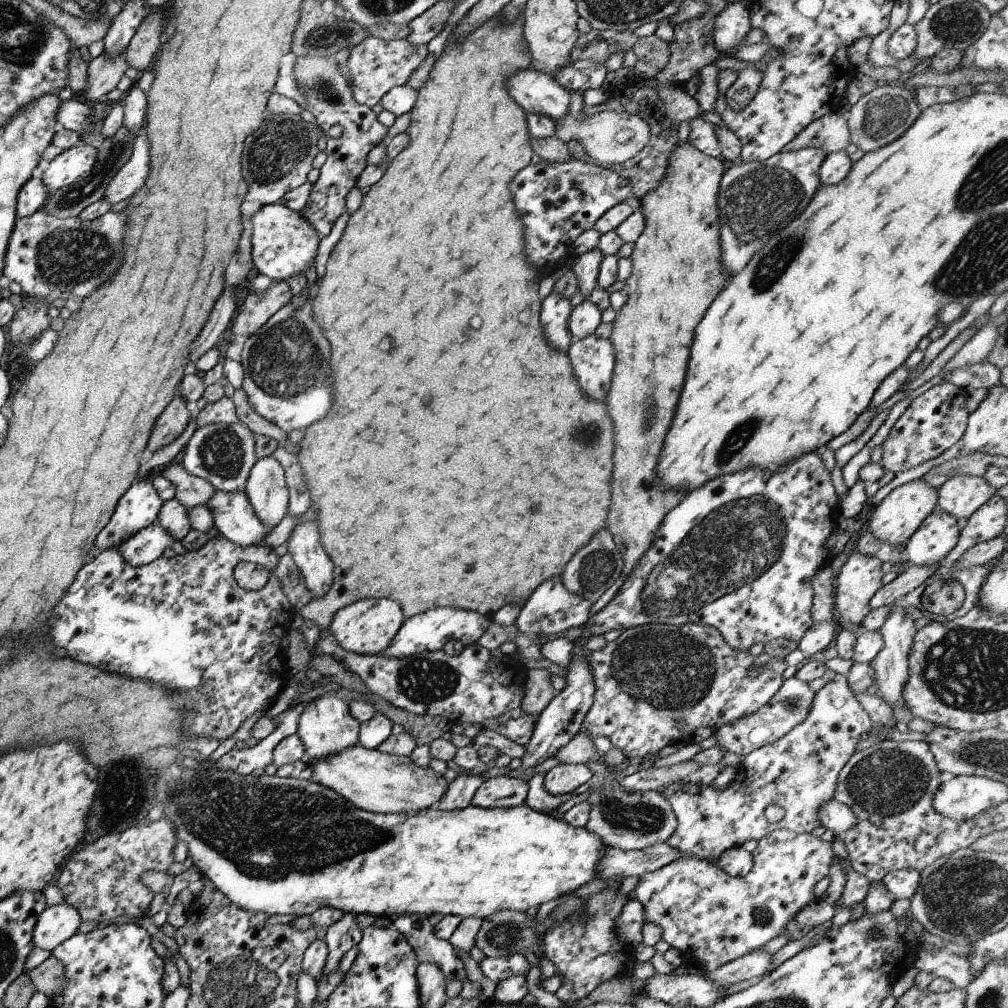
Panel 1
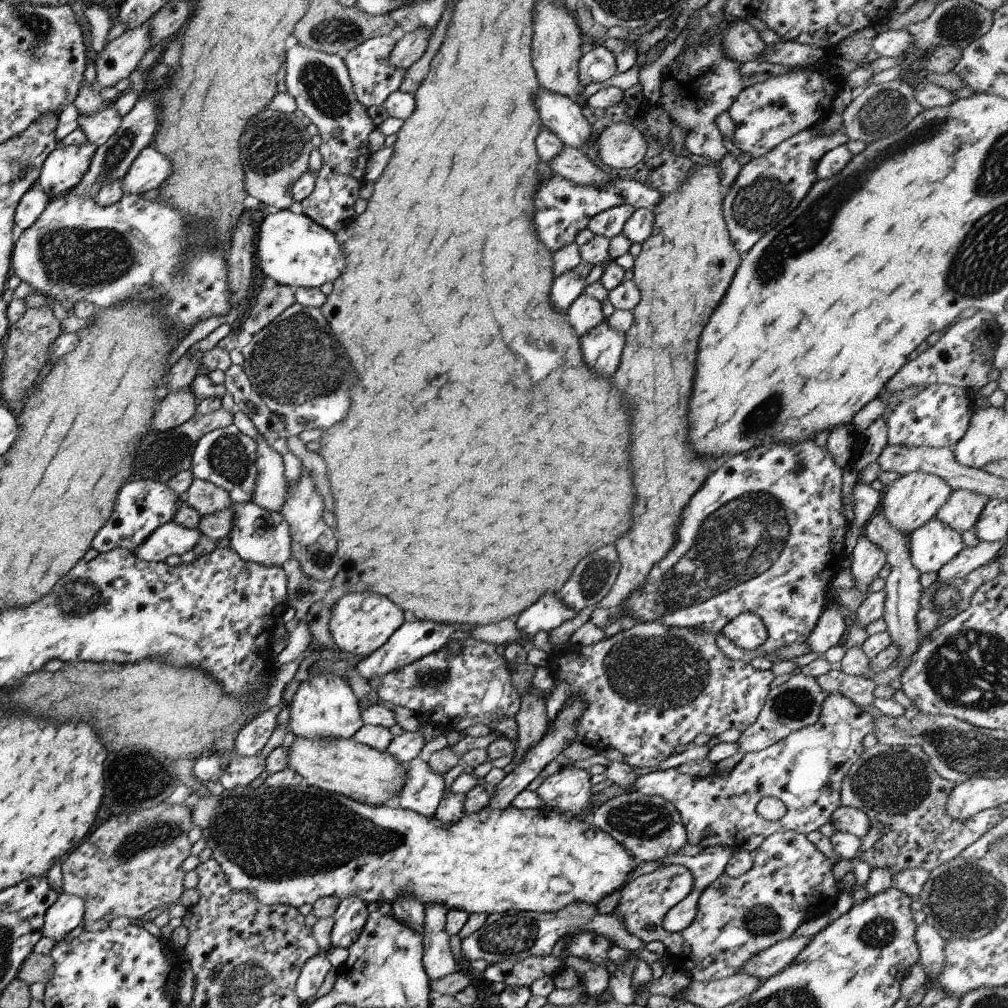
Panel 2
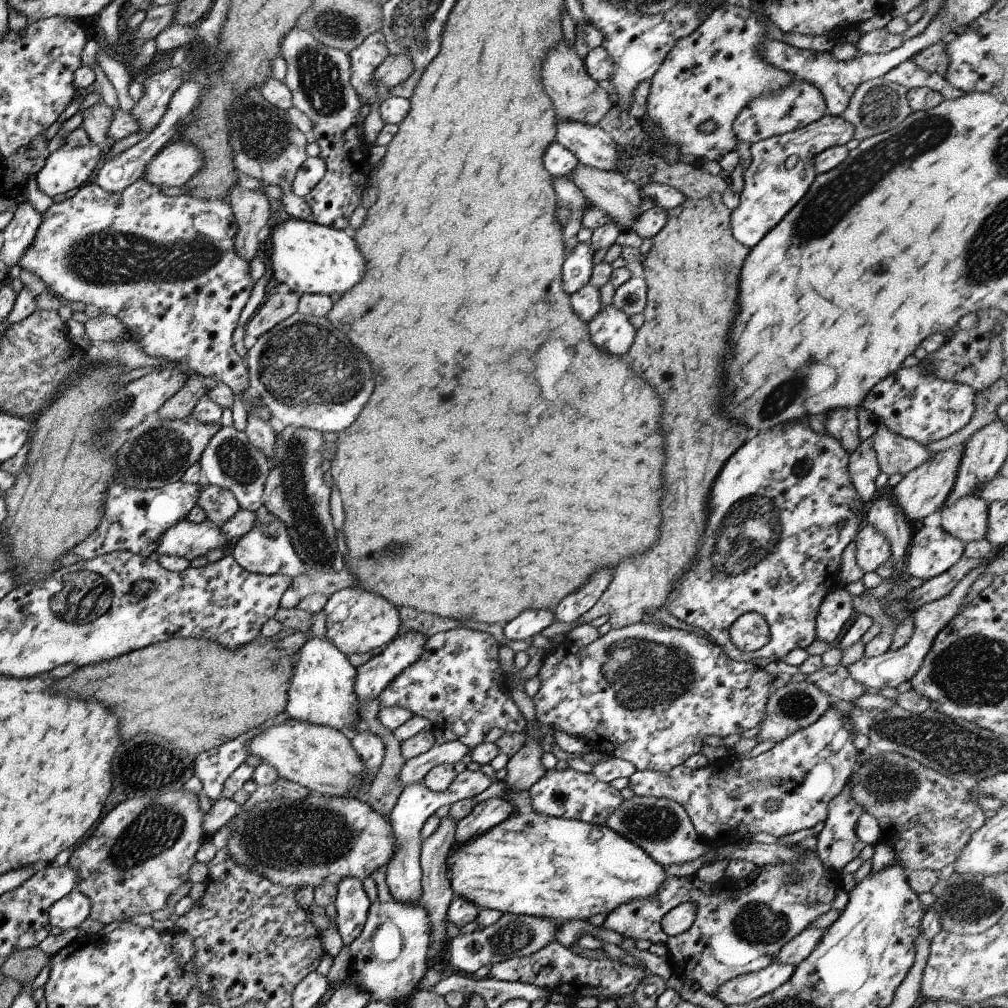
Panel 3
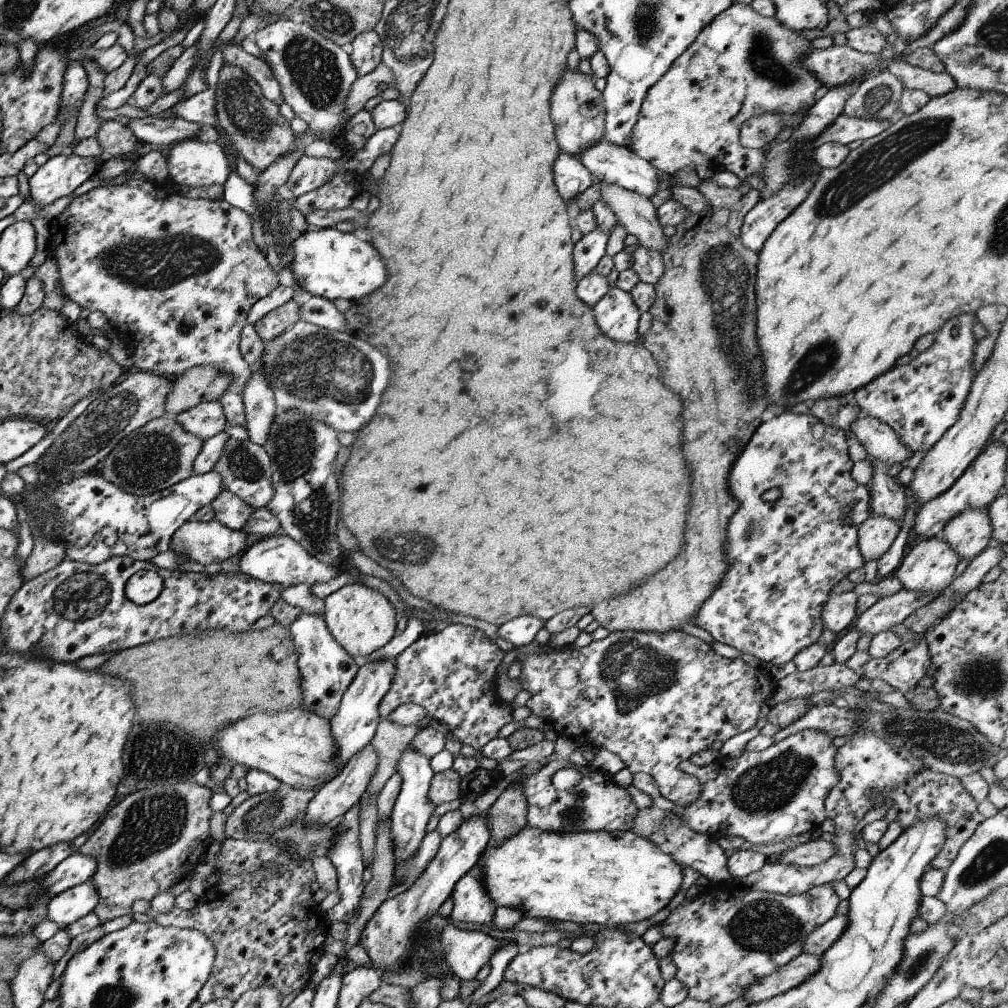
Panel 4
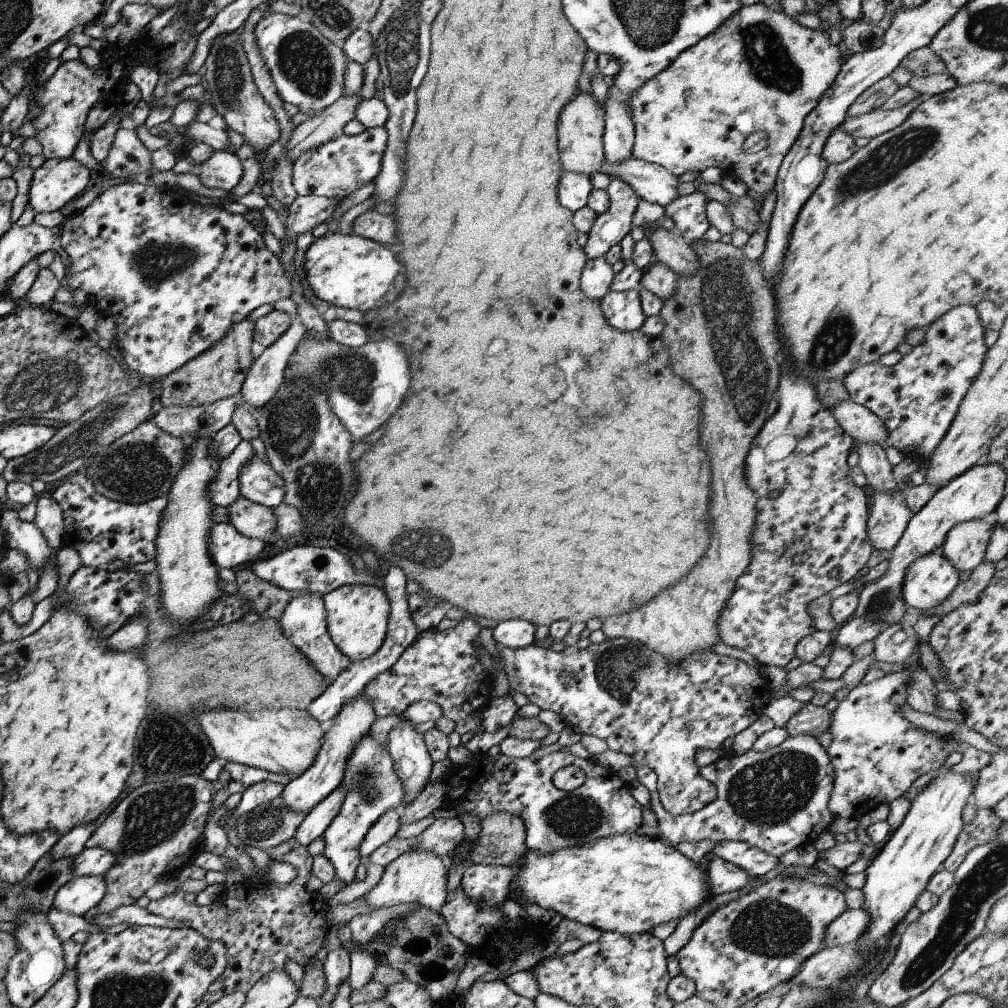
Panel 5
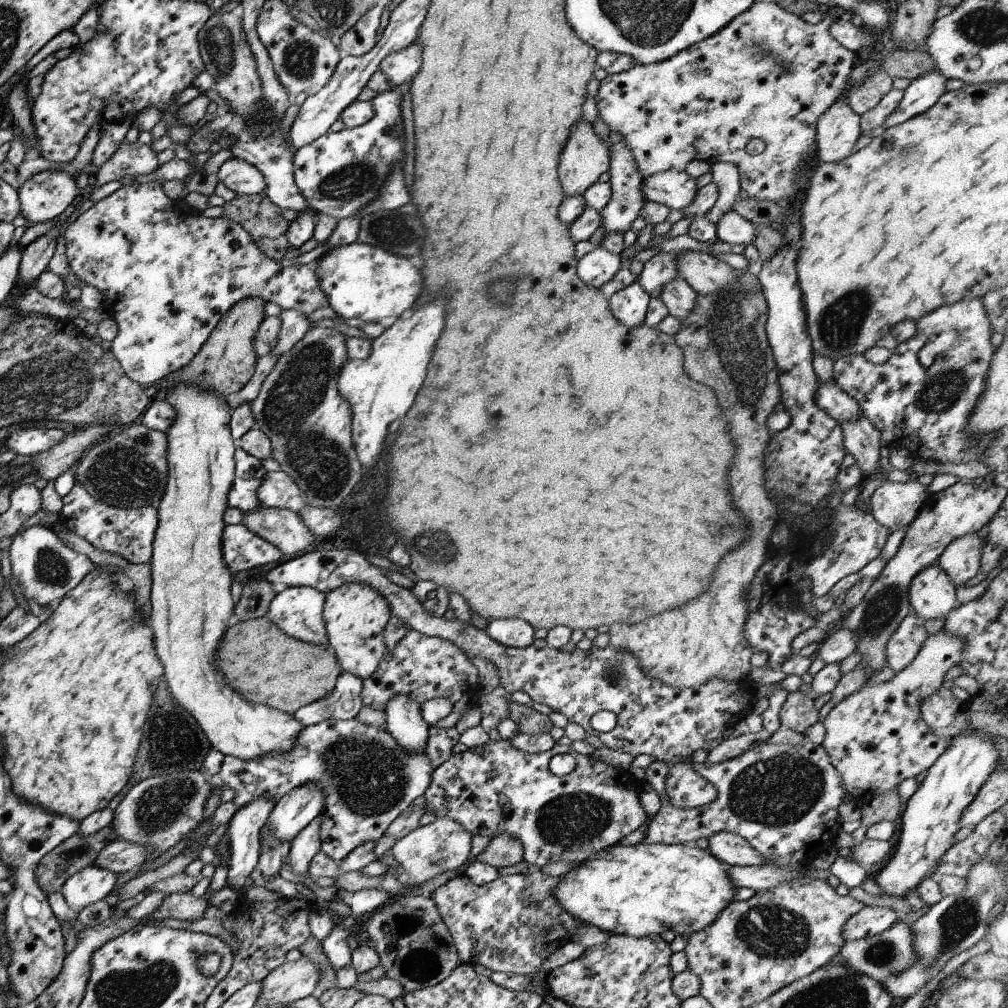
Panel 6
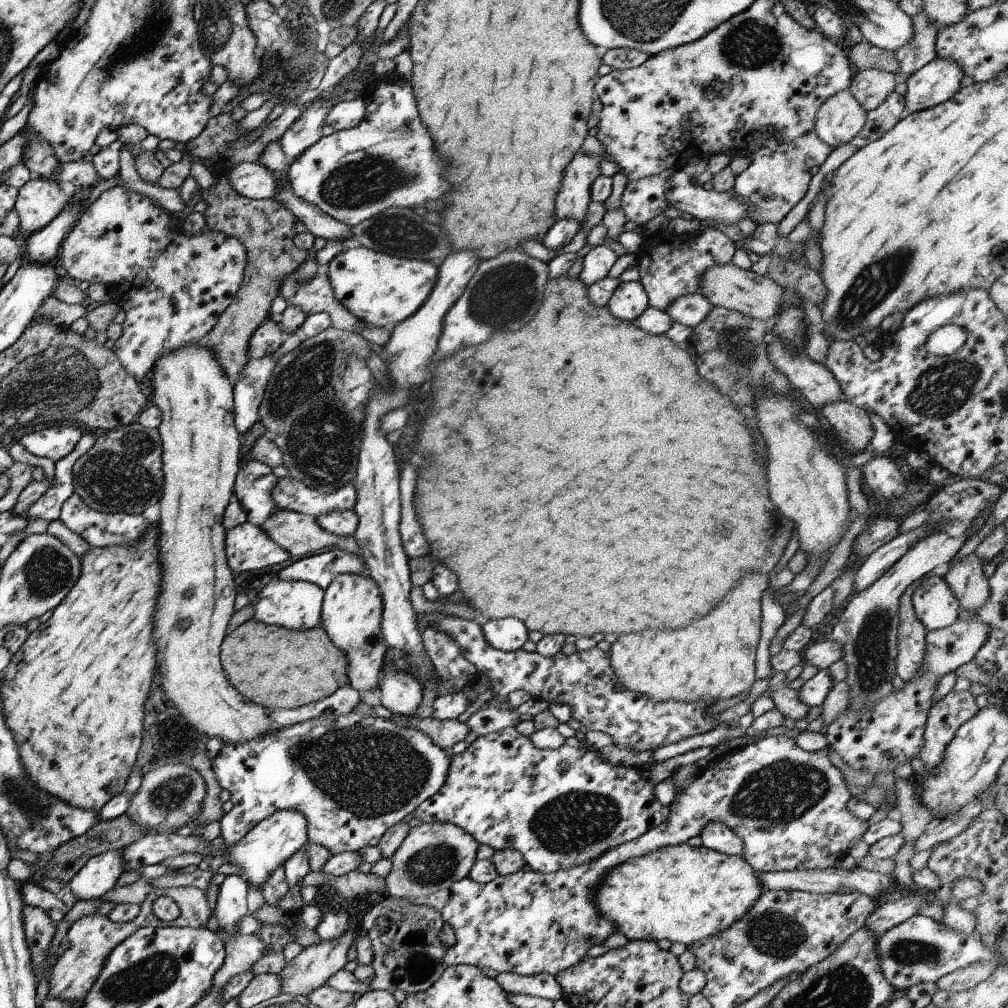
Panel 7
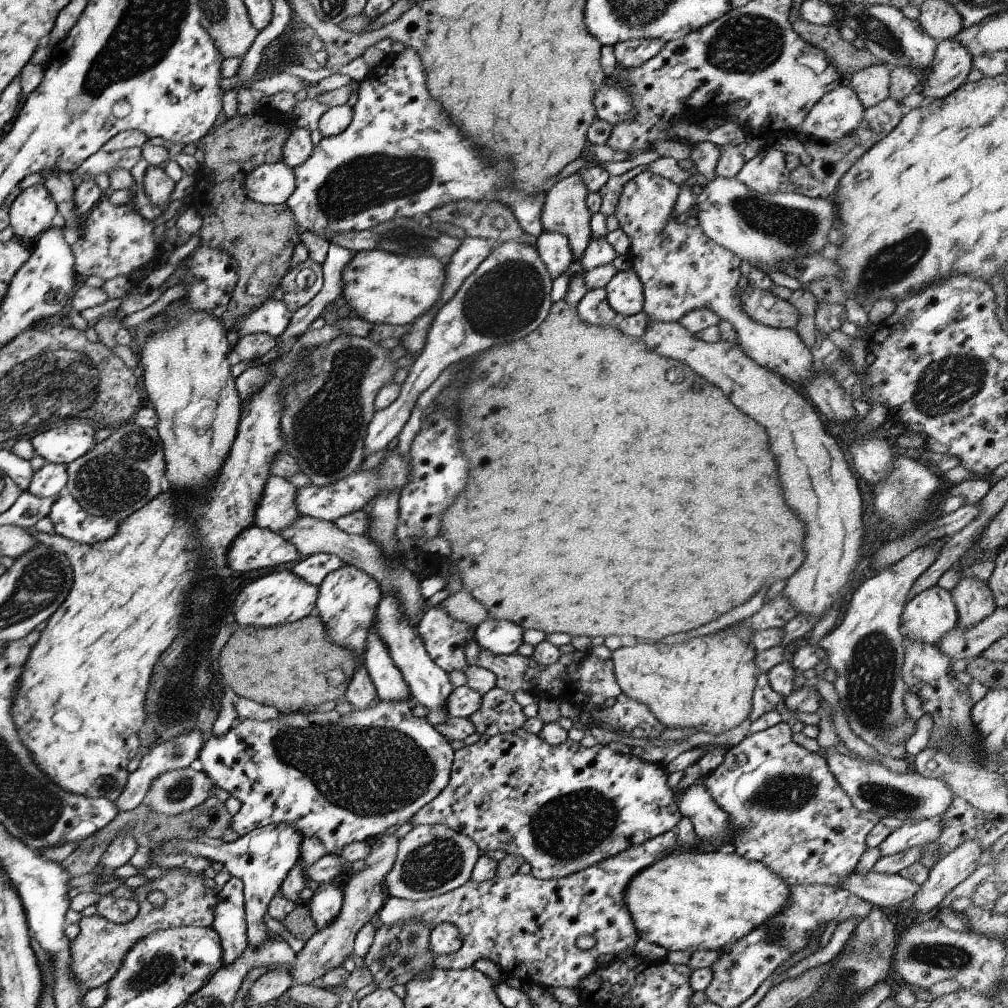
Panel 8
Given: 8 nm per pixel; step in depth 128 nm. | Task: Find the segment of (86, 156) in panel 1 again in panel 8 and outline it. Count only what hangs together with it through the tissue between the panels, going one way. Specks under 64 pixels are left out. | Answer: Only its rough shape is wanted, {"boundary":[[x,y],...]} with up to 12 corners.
{"boundary":[[42,184],[11,200],[7,236],[37,238],[57,218]]}

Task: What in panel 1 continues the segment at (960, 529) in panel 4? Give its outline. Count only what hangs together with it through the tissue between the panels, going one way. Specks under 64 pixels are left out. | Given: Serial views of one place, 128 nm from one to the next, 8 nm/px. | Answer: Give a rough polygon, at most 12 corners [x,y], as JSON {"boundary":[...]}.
{"boundary":[[951,476],[936,508],[967,520],[995,492],[983,478]]}

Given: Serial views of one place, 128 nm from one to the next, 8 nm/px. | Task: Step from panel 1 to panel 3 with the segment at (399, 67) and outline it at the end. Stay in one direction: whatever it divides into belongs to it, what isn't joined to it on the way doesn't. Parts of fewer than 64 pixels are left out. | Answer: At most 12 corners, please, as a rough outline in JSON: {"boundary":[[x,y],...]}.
{"boundary":[[377,31],[349,52],[350,85],[361,104],[379,104],[388,88],[373,73],[388,55]]}

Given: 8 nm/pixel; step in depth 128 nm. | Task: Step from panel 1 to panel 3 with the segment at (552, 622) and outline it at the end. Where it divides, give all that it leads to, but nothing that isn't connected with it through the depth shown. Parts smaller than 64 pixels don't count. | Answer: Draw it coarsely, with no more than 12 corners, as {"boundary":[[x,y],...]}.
{"boundary":[[525,610],[504,624],[506,640],[529,642],[554,622],[554,611]]}

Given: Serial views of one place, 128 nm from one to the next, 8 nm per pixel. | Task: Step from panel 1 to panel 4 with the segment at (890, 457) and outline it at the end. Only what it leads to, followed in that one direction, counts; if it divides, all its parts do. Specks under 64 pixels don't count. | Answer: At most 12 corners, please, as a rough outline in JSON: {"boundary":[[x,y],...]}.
{"boundary":[[974,315],[854,390],[912,452],[953,426],[973,380]]}

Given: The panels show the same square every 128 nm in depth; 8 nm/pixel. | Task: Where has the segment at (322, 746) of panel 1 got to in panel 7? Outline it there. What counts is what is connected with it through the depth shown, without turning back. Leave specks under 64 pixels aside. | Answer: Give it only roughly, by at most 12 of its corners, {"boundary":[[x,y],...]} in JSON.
{"boundary":[[278,581],[251,600],[251,619],[306,631],[320,624],[324,590]]}

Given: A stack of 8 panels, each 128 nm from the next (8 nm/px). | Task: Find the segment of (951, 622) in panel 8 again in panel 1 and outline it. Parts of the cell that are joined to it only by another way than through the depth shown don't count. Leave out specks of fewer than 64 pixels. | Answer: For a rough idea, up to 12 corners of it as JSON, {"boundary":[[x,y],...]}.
{"boundary":[[936,508],[900,549],[909,565],[939,564],[956,519]]}

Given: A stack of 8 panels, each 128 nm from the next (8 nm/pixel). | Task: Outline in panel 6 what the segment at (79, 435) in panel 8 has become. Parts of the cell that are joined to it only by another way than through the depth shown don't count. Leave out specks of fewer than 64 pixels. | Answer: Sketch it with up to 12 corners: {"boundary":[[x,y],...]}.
{"boundary":[[23,428],[11,432],[5,449],[35,455],[61,442],[61,430]]}

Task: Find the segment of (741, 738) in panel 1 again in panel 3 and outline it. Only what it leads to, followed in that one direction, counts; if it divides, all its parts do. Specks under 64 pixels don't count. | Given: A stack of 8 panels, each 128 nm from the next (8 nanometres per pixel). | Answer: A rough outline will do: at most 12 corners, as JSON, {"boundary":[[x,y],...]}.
{"boundary":[[787,681],[765,703],[757,743],[813,724],[830,698],[812,682]]}

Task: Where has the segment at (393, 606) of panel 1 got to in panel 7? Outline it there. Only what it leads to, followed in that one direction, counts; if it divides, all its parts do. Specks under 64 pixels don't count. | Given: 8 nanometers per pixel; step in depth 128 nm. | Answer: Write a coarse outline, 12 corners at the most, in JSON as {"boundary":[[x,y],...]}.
{"boundary":[[335,575],[320,626],[346,657],[355,692],[378,685],[388,649],[382,594]]}

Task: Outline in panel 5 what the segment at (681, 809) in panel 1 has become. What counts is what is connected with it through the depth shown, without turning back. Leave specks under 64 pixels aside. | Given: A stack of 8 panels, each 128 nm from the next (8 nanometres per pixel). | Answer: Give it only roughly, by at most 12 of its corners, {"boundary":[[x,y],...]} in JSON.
{"boundary":[[814,737],[699,767],[672,816],[635,767],[661,842],[747,842],[779,858],[828,832],[833,768]]}

